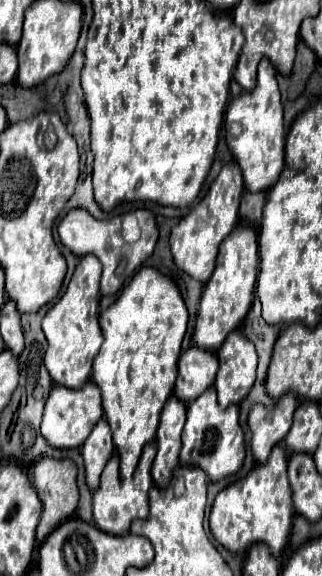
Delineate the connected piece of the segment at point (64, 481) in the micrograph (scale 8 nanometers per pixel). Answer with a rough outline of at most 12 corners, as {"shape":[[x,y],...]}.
{"shape":[[41,459],[33,487],[45,507],[37,541],[75,513],[77,467]]}

